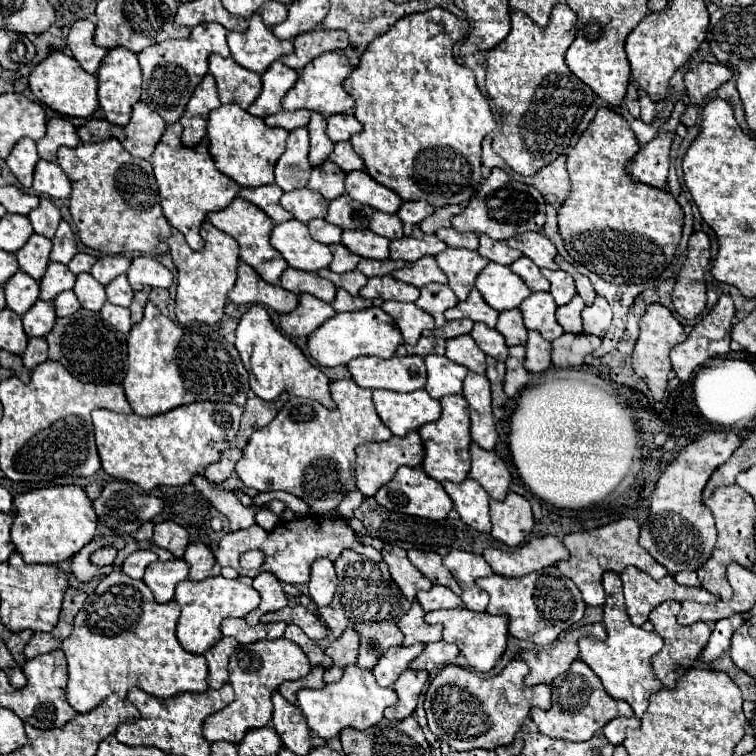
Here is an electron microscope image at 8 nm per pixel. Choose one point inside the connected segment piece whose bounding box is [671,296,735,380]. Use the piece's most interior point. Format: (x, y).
(710, 337)

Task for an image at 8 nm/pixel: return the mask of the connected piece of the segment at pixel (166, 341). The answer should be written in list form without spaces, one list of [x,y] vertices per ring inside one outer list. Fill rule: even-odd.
[[[145,304],[145,316],[139,324],[133,324],[129,336],[127,336],[127,376],[123,380],[123,390],[127,394],[127,400],[135,414],[141,416],[155,416],[169,412],[181,404],[191,402],[233,402],[237,406],[243,406],[249,392],[249,374],[243,368],[243,362],[239,358],[239,352],[233,344],[229,344],[219,332],[215,332],[211,326],[205,324],[191,324],[181,326],[163,316],[155,304]]]

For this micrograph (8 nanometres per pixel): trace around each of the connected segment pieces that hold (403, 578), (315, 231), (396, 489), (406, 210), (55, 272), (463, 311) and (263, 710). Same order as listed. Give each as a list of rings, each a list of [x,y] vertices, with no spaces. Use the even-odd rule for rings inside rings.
[[[385,544],[383,548],[383,562],[387,562],[389,566],[389,572],[391,572],[391,578],[395,580],[395,584],[399,584],[401,592],[405,594],[405,598],[409,602],[415,600],[415,594],[419,590],[429,590],[433,584],[421,576],[421,572],[417,572],[417,568],[409,562],[407,558],[407,552],[399,546],[391,546],[391,544]]]
[[[317,218],[317,220],[309,220],[307,224],[309,228],[309,234],[313,240],[321,242],[321,244],[339,244],[341,242],[341,228],[329,224],[327,220],[323,218]]]
[[[401,466],[397,470],[395,478],[377,490],[375,500],[381,506],[385,506],[387,510],[397,510],[397,512],[403,512],[409,516],[421,516],[421,518],[429,518],[429,520],[443,520],[443,518],[447,518],[447,514],[453,508],[441,482],[429,478],[421,468],[409,468],[409,466]]]
[[[417,200],[417,202],[403,202],[397,216],[399,216],[401,224],[403,224],[403,232],[409,234],[415,224],[425,220],[433,212],[435,212],[435,208],[431,204],[425,204],[425,200]]]
[[[49,262],[45,276],[41,278],[39,286],[41,286],[41,300],[53,300],[59,292],[71,290],[75,284],[75,274],[69,272],[69,268],[65,264],[59,262]]]
[[[473,288],[473,290],[469,292],[469,296],[467,296],[465,302],[459,302],[457,306],[453,306],[453,308],[449,308],[449,310],[445,312],[445,318],[447,318],[447,320],[469,318],[469,320],[473,320],[473,322],[483,322],[483,324],[487,324],[489,328],[495,328],[497,316],[499,316],[499,312],[493,310],[493,308],[481,298],[481,294],[479,294],[477,288]]]
[[[287,638],[261,640],[247,648],[239,646],[229,660],[229,682],[235,688],[235,700],[205,720],[205,724],[203,724],[205,740],[211,744],[219,742],[219,740],[239,744],[249,730],[267,726],[271,720],[271,714],[273,714],[271,712],[273,710],[271,694],[279,688],[281,682],[299,680],[299,678],[307,676],[309,670],[311,670],[311,664],[305,658],[305,654],[301,652],[301,648]]]

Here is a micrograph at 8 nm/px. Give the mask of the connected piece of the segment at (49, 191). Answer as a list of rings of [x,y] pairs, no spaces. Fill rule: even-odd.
[[[39,160],[35,168],[33,190],[47,198],[69,198],[71,182],[67,180],[65,172],[59,168],[57,162]]]

